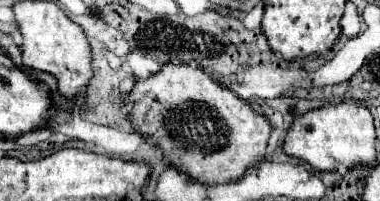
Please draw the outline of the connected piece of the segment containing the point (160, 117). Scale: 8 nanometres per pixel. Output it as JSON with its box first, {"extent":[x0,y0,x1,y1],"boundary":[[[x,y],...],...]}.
{"extent":[129,63,271,183],"boundary":[[[167,63],[163,65],[161,73],[145,81],[137,81],[129,99],[133,103],[133,127],[141,135],[155,135],[163,157],[177,169],[183,169],[187,175],[197,179],[199,183],[229,183],[233,179],[239,179],[245,173],[245,167],[257,167],[265,159],[267,141],[271,135],[267,119],[257,115],[243,99],[233,95],[233,91],[223,89],[219,81],[205,69]]]}

